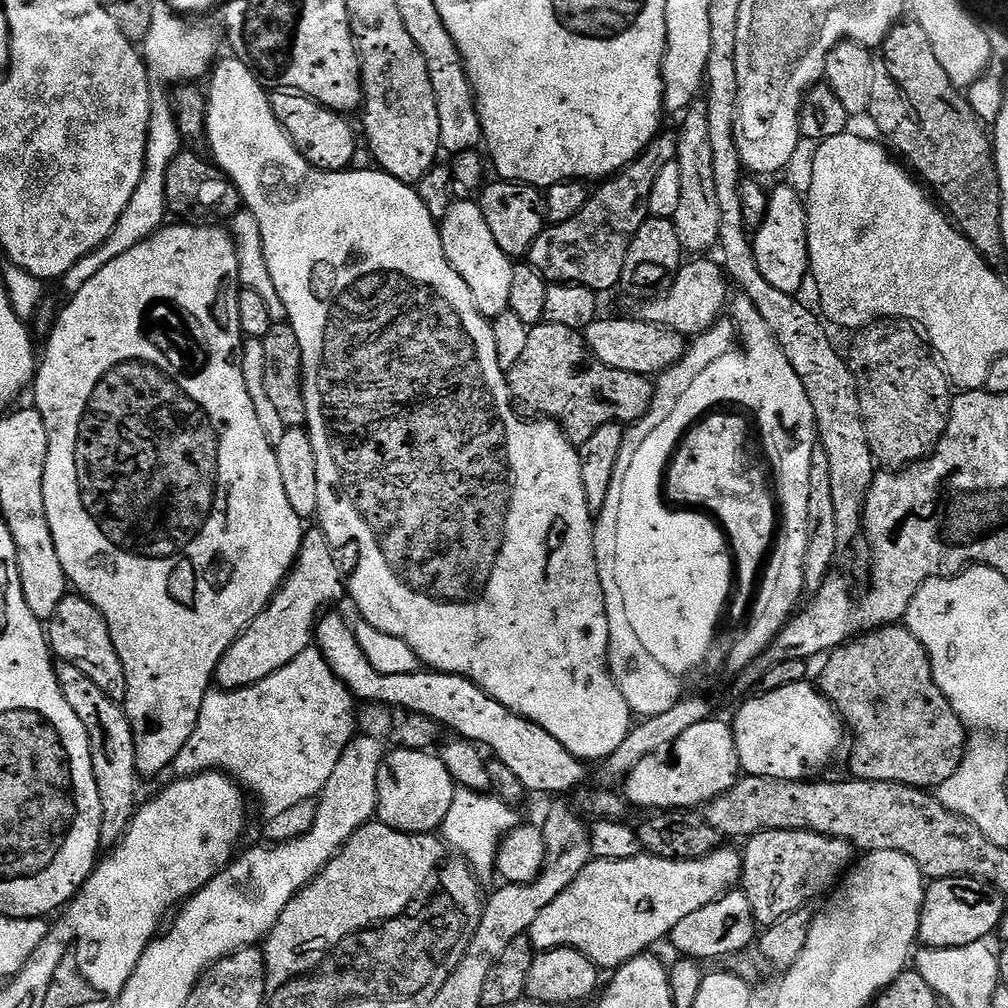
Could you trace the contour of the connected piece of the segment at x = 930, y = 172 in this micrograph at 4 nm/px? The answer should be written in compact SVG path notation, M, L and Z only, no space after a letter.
M901 22L891 28L886 39L880 43L872 65L874 82L867 115L872 116L877 130L885 136L883 139L905 156L903 159L910 165L911 171L917 177L924 176L923 183L934 193L935 199L960 229L960 233L972 243L974 250L978 250L980 257L990 265L1000 266L1006 246L1002 242L1000 229L1000 179L994 144L989 129L981 124L974 110L970 110L961 89L952 84L945 61L936 55L934 40L928 37L922 25Z

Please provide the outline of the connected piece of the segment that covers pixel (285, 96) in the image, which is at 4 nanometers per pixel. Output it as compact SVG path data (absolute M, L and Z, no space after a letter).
M276 90L271 93L270 99L274 118L278 118L282 130L286 130L290 142L294 142L298 154L302 154L310 166L323 172L342 172L353 167L358 132L352 129L347 115L330 110L309 96L301 96L299 92Z

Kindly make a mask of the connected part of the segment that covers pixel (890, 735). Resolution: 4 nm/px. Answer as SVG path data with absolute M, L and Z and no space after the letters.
M903 623L887 624L884 628L865 632L827 653L824 662L818 687L836 707L850 733L848 768L855 779L934 790L958 770L966 751L966 729L960 715L932 681L932 659L928 651L907 626Z

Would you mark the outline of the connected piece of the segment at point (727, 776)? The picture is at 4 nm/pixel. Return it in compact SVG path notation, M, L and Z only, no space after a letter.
M719 718L690 726L673 744L672 754L674 754L673 760L664 759L661 753L647 755L634 766L628 777L625 777L623 785L625 788L622 788L629 805L659 811L690 810L693 809L690 808L692 806L701 807L714 797L720 796L732 788L740 778L740 763L737 758L737 748L734 746L732 727L727 721L722 722Z

